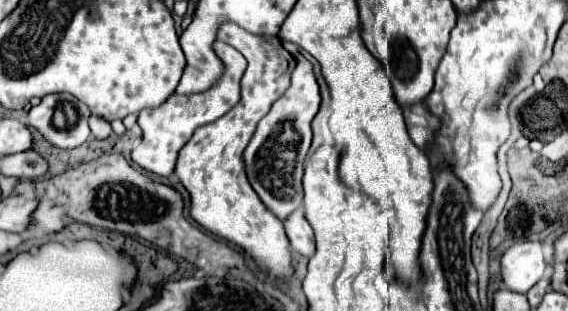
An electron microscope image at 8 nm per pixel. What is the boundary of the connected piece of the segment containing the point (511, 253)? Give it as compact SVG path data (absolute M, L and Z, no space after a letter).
M515 243L501 255L503 287L515 293L527 293L543 277L545 267L541 243Z

